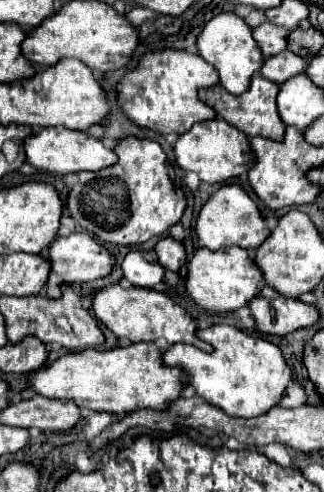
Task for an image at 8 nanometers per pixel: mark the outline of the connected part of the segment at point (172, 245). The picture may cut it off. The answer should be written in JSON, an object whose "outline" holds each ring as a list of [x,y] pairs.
{"outline":[[[164,237],[158,241],[156,245],[156,253],[160,259],[160,265],[170,269],[170,271],[180,271],[186,263],[186,249],[180,241],[172,239],[172,237]]]}

